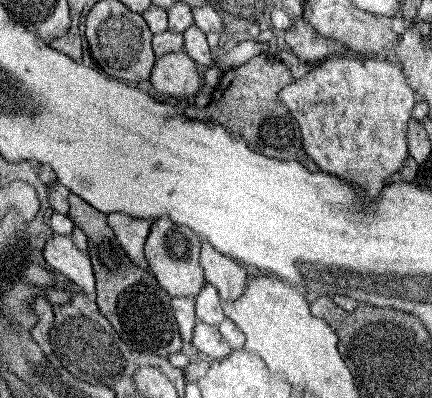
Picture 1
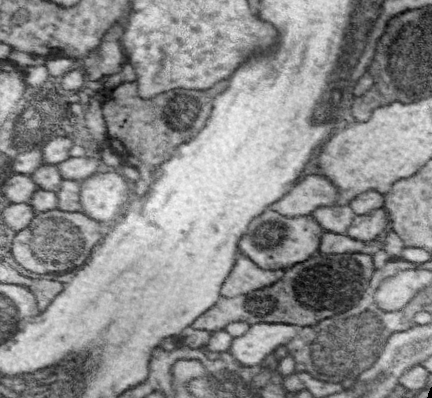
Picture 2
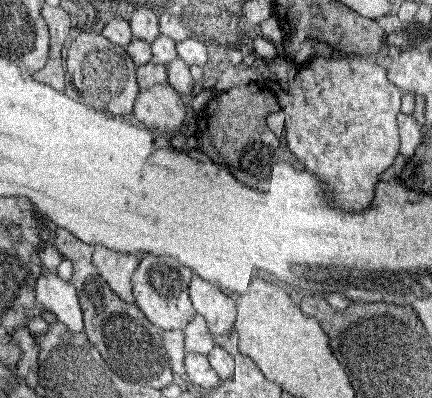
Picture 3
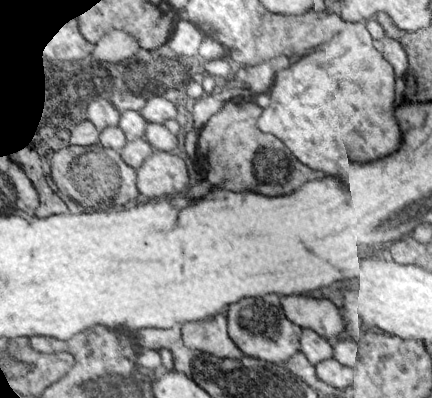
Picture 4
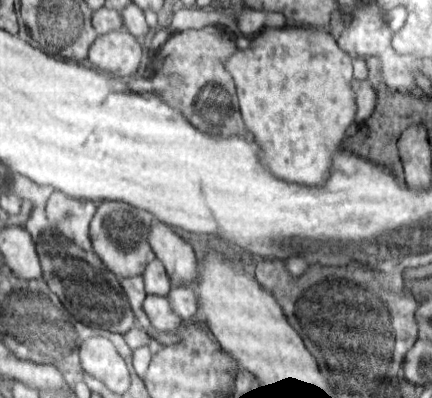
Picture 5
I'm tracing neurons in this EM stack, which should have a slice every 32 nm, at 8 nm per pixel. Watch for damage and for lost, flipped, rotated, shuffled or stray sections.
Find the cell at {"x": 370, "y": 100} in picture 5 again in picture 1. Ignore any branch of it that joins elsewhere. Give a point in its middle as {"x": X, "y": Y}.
{"x": 417, "y": 138}

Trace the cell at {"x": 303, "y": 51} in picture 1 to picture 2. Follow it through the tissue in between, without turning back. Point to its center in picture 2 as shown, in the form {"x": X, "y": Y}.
{"x": 109, "y": 58}

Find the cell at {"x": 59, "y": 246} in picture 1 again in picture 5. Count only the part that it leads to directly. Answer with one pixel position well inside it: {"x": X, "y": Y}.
{"x": 16, "y": 243}

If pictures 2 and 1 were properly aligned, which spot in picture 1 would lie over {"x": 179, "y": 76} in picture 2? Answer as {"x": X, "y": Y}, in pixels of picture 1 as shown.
{"x": 310, "y": 122}

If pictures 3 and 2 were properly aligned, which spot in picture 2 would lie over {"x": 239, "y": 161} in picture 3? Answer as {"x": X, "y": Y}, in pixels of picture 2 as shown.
{"x": 176, "y": 132}

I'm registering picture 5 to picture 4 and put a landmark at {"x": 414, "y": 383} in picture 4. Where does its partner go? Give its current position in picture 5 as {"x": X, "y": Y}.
{"x": 208, "y": 391}

